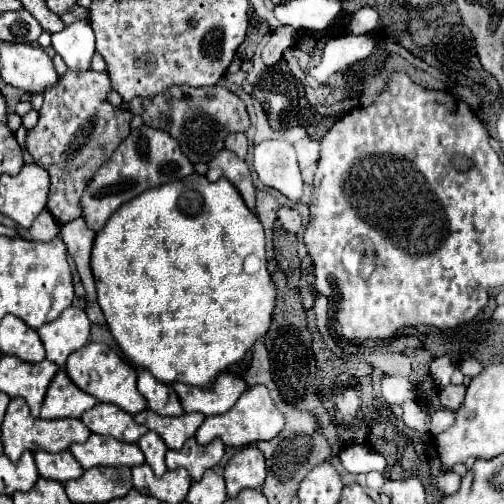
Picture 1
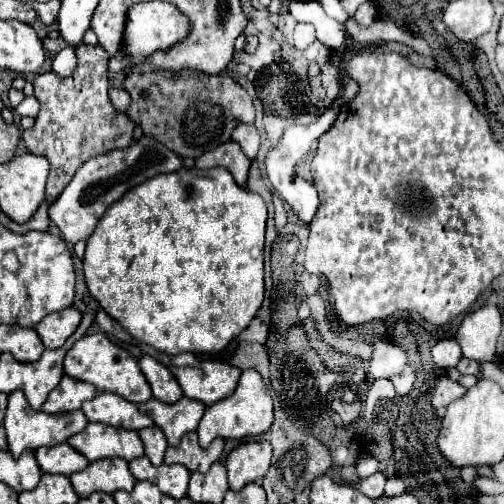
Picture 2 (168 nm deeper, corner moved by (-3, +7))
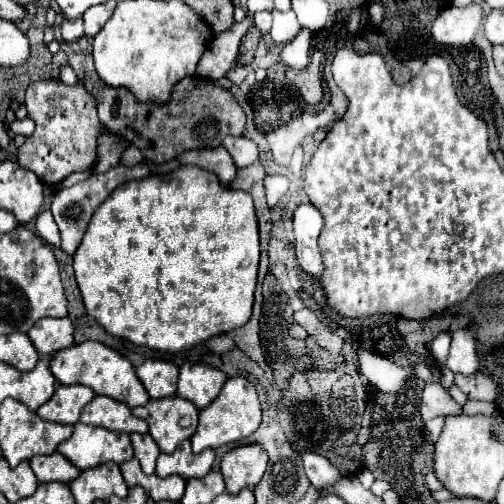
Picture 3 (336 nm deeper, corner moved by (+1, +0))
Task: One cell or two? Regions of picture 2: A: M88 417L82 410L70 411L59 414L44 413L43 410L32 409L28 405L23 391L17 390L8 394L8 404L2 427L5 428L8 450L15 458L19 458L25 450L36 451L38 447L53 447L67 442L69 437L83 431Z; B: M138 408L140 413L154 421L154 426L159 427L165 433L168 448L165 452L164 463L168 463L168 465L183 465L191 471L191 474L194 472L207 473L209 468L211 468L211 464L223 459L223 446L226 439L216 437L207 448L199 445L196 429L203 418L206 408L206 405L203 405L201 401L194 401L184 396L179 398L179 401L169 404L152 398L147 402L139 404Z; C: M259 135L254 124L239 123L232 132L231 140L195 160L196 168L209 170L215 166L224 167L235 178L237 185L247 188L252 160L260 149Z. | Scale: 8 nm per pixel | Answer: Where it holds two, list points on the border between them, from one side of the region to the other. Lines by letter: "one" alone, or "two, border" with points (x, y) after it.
A: one
B: two, border (195, 430), (187, 432), (176, 445), (168, 446)
C: two, border (231, 140), (234, 140), (251, 160)

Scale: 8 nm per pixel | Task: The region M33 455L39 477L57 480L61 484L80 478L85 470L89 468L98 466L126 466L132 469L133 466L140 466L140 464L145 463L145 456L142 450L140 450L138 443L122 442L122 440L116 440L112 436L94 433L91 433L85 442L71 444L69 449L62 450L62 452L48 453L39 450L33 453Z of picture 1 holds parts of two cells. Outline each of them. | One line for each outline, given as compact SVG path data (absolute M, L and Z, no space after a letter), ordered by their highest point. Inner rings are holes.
M91 433L88 440L71 444L70 452L85 470L98 466L140 466L145 456L138 443L122 442L112 436Z
M70 449L55 453L39 450L33 455L39 477L48 478L48 480L57 480L61 484L65 484L69 480L80 478L85 472Z

